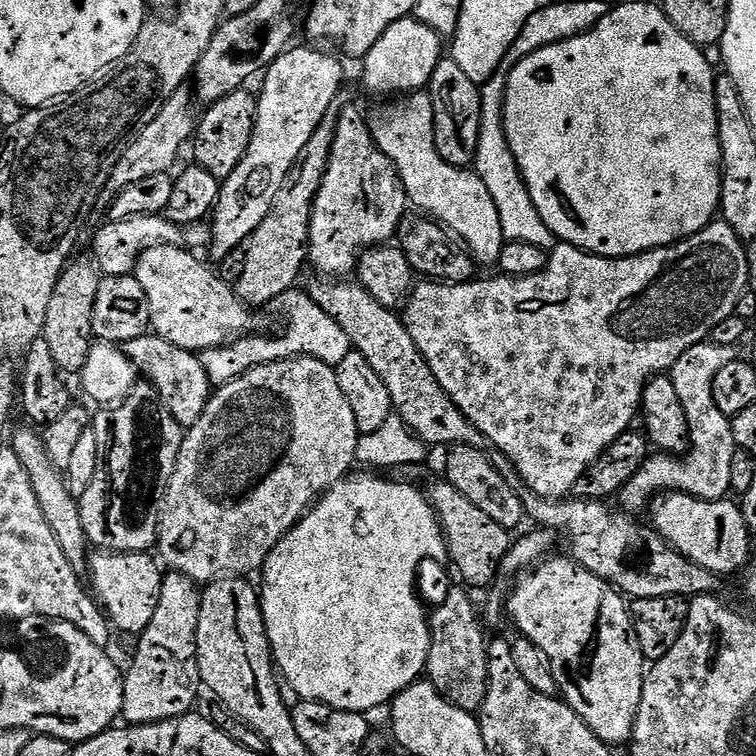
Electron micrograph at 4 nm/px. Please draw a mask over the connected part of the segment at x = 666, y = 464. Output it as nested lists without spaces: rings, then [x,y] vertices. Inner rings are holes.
[[[705,342],[690,346],[690,350],[686,350],[686,354],[678,358],[678,362],[674,362],[670,375],[674,390],[678,390],[682,410],[686,410],[690,447],[682,458],[667,454],[649,455],[638,474],[634,474],[634,478],[630,478],[628,485],[621,490],[618,497],[621,509],[636,514],[639,508],[649,507],[650,498],[669,492],[684,492],[699,500],[723,500],[732,492],[730,465],[734,463],[734,454],[738,449],[734,442],[731,419],[724,416],[718,406],[714,406],[712,387],[718,370],[737,358],[736,348]]]

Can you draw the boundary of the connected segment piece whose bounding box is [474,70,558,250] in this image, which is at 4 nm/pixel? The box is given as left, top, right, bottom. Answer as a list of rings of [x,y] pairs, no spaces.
[[[500,70],[480,85],[482,126],[478,134],[478,154],[474,171],[482,178],[482,182],[486,182],[486,190],[490,190],[490,198],[494,198],[494,206],[498,206],[498,219],[502,222],[502,234],[505,241],[530,242],[530,246],[542,246],[551,250],[556,247],[557,238],[550,230],[550,226],[542,222],[542,214],[538,214],[538,206],[534,206],[534,198],[530,198],[530,190],[510,150],[510,142],[506,142],[504,99],[507,85],[507,75]]]

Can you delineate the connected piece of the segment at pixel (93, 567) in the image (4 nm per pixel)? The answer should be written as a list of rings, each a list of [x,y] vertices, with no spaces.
[[[96,550],[91,553],[87,575],[92,576],[91,595],[103,608],[109,625],[117,633],[129,632],[132,638],[136,638],[146,630],[146,626],[150,626],[164,581],[161,561],[155,555],[146,552]]]

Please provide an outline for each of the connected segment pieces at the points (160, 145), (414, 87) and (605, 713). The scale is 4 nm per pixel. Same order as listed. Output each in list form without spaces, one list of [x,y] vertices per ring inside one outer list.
[[[185,86],[174,90],[166,106],[162,106],[158,118],[154,118],[154,122],[150,122],[150,126],[146,126],[146,130],[142,130],[142,134],[138,134],[134,142],[130,142],[130,146],[126,146],[122,158],[118,158],[118,166],[114,166],[102,194],[96,199],[97,209],[107,210],[112,205],[112,200],[118,198],[122,190],[126,190],[126,186],[134,186],[134,182],[142,182],[142,178],[172,172],[180,151],[183,148],[185,151],[186,145],[193,139],[198,123],[197,116],[198,104],[194,99],[193,89]]]
[[[415,15],[407,16],[386,26],[386,34],[382,34],[382,38],[378,38],[378,42],[374,42],[374,46],[370,46],[370,50],[362,57],[364,84],[374,95],[388,96],[384,98],[396,98],[401,94],[427,89],[445,52],[445,41],[434,29],[417,20]]]
[[[571,558],[545,559],[531,570],[525,571],[515,581],[512,593],[506,600],[506,616],[516,623],[516,632],[525,636],[550,662],[557,693],[564,703],[577,712],[594,730],[594,734],[606,746],[627,745],[632,738],[638,706],[642,702],[646,661],[634,634],[632,614],[625,597],[602,578],[586,570]]]

